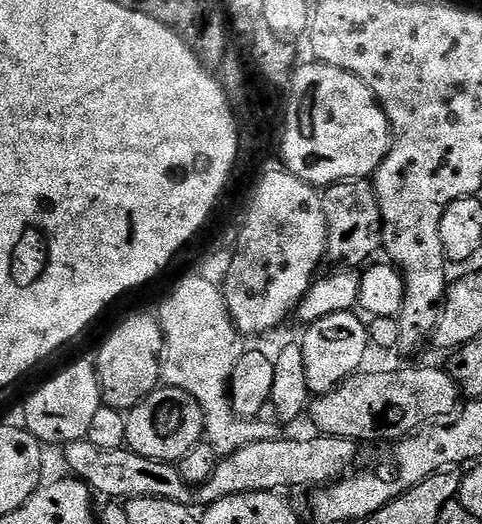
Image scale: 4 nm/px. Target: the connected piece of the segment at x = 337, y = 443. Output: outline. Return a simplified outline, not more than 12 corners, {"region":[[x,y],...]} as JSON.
{"region":[[351,438],[251,440],[192,487],[135,450],[64,447],[106,500],[202,508],[233,494],[320,488],[358,462]]}

